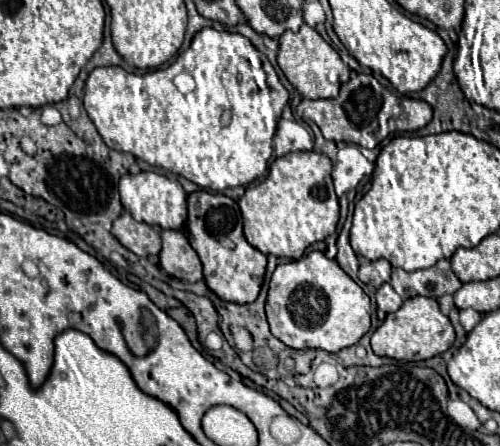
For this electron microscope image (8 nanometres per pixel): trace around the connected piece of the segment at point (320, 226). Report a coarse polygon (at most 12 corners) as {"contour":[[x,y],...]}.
{"contour":[[320,151],[274,159],[238,201],[246,241],[300,259],[340,206]]}

